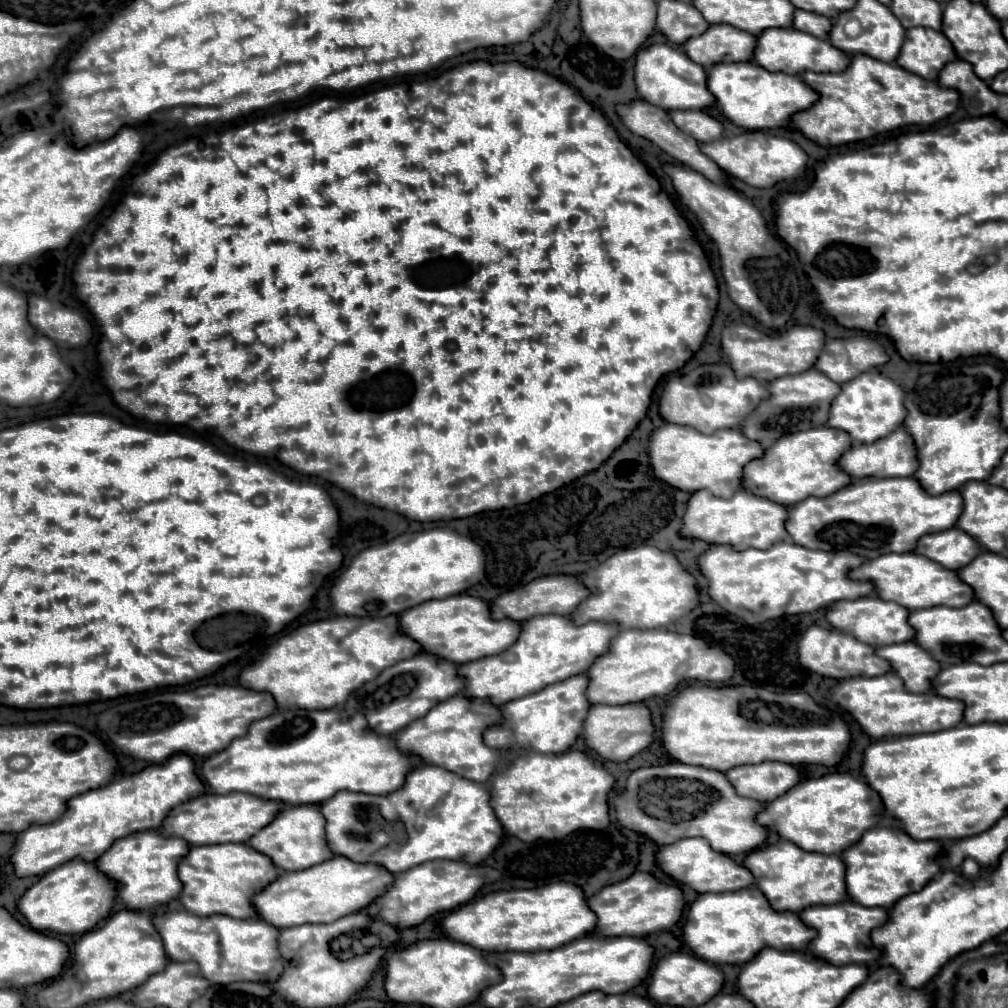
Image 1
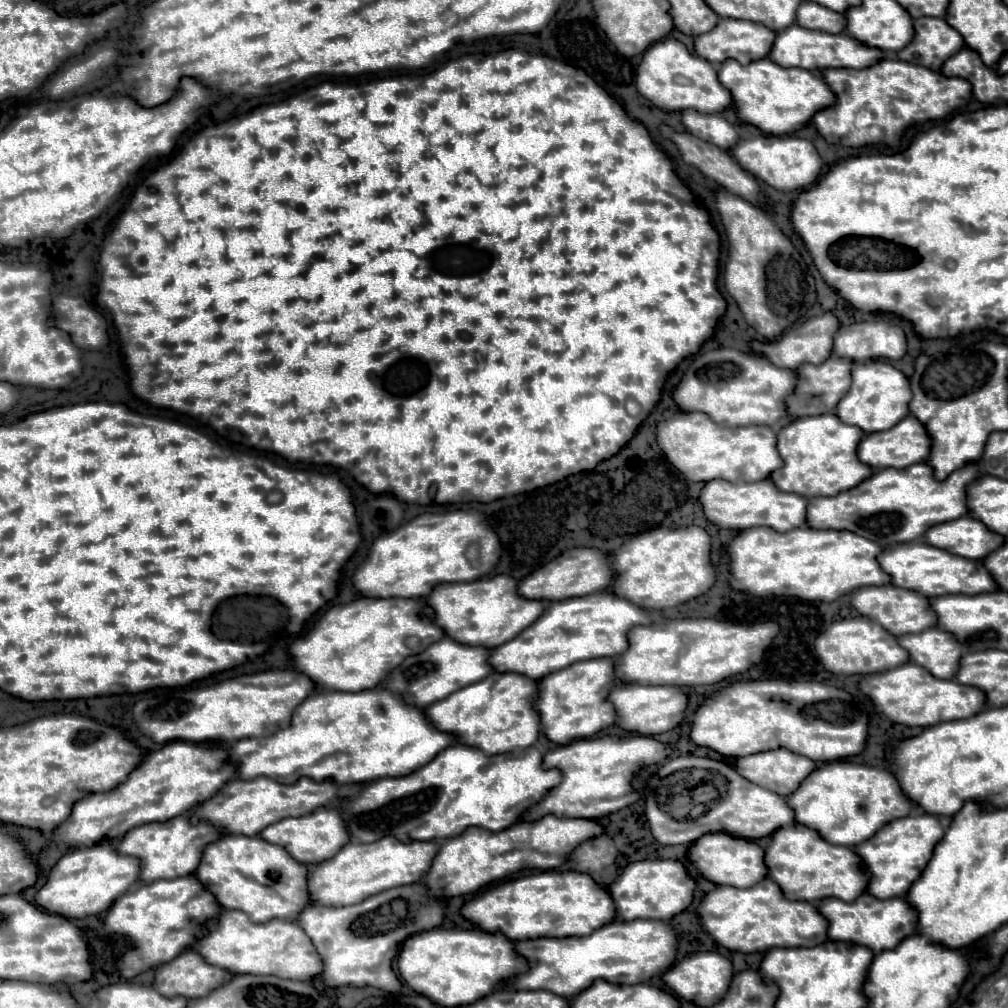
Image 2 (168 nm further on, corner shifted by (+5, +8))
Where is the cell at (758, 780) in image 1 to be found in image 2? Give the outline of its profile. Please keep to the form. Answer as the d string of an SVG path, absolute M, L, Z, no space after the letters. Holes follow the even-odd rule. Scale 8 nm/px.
M785 748L743 756L735 762L735 770L743 778L779 796L793 794L801 780L813 772L813 768L817 768L813 760L801 754L793 754Z

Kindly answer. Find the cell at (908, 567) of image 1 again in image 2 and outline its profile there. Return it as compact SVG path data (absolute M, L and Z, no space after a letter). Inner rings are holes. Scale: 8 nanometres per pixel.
M895 544L881 552L877 556L881 568L893 578L895 586L915 590L919 594L925 594L929 598L947 596L947 594L987 594L995 592L999 586L995 578L989 574L989 570L983 566L981 560L969 560L951 552L945 552L941 548L929 546L929 544Z

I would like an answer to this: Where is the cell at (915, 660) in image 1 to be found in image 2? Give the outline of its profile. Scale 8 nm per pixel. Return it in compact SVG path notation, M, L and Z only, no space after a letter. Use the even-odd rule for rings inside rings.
M935 626L919 634L905 634L899 638L899 644L909 652L913 662L927 668L935 678L955 678L963 648L949 632L941 632Z

